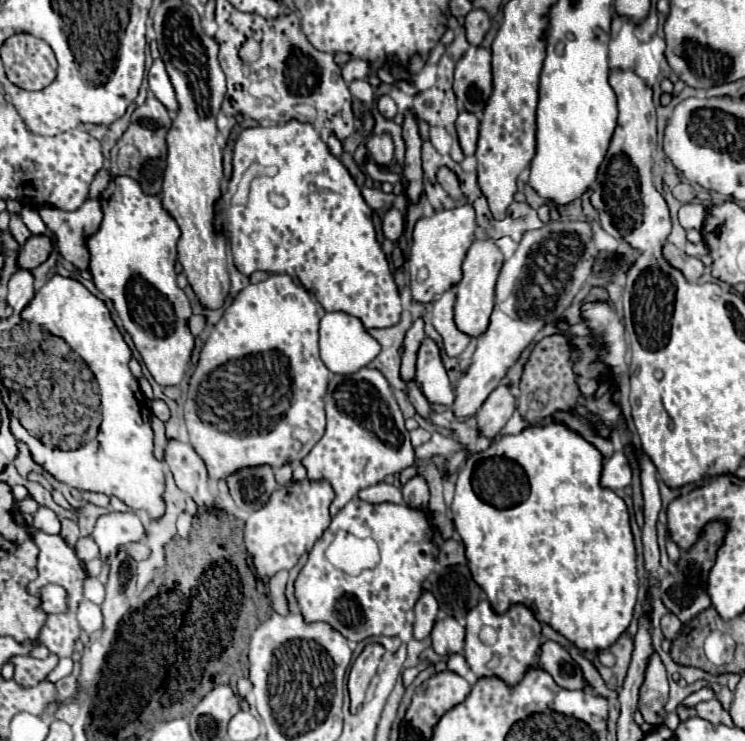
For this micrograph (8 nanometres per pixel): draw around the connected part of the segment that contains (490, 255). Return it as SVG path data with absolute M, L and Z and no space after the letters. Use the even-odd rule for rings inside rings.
M476 239L462 263L462 281L456 285L456 305L454 305L454 321L456 327L472 337L478 337L488 327L488 317L494 307L494 285L498 271L502 267L504 255L492 239Z

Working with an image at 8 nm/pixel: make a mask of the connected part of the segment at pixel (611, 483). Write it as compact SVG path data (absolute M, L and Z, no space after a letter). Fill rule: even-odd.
M616 451L610 459L604 461L604 471L602 471L602 487L608 487L612 491L628 487L632 481L632 467L622 451Z

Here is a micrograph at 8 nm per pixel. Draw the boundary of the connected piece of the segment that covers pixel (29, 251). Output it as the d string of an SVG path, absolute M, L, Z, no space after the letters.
M46 235L30 237L18 253L18 267L32 271L34 267L38 267L40 263L44 263L48 259L50 251L52 251L52 243Z

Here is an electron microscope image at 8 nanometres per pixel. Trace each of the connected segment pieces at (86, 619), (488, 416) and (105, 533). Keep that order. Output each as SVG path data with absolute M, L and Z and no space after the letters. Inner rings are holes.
M82 601L78 605L78 623L88 635L102 629L102 609L92 601Z
M504 383L498 385L488 395L488 399L482 403L482 407L476 415L482 435L492 439L496 433L500 433L500 429L512 417L514 409L516 409L516 397L512 395L510 385L504 385Z
M106 513L98 517L92 539L100 547L100 559L106 561L116 547L132 541L146 541L148 533L136 513Z

